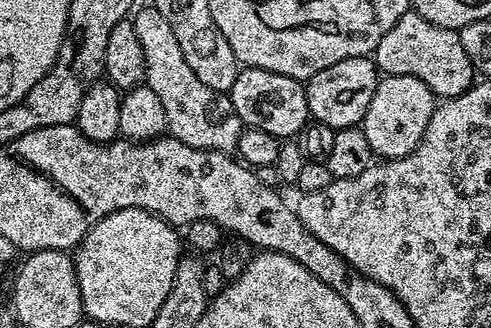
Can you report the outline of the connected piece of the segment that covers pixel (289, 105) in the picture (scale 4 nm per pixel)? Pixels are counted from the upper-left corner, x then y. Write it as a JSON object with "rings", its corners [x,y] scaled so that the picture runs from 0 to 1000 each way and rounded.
{"rings":[[[491,207],[489,223],[477,241],[477,265],[468,277],[477,338],[485,338],[491,372],[507,393],[532,393],[550,399],[550,412],[572,424],[601,421],[603,402],[631,363],[627,341],[627,287],[613,250],[582,229],[566,229],[558,216],[534,216],[532,210]]]}

